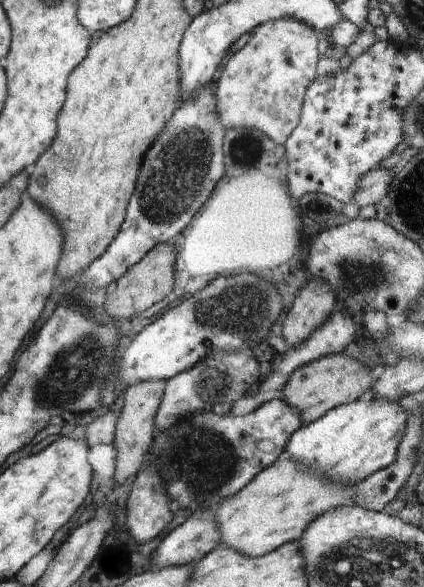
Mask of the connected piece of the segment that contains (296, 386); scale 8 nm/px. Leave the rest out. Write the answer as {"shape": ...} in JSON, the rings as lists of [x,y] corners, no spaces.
{"shape":[[[345,354],[325,355],[293,371],[283,387],[283,400],[290,409],[300,414],[302,425],[308,425],[335,407],[356,402],[371,394],[377,375],[377,371],[365,368],[359,361]]]}

